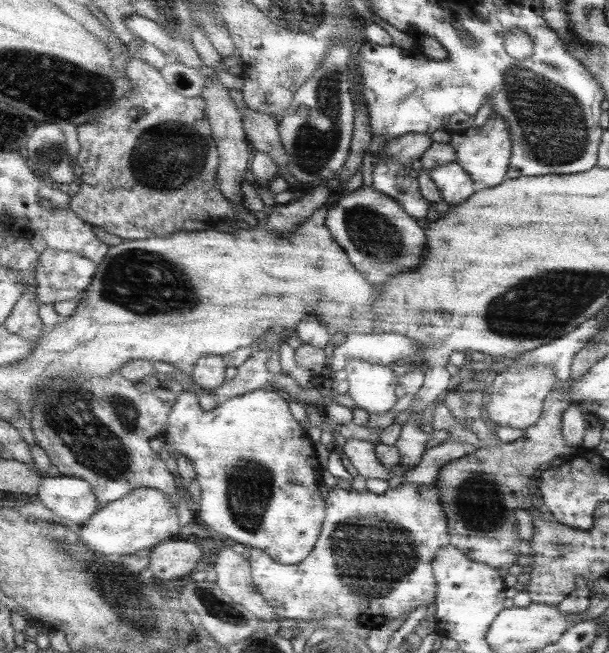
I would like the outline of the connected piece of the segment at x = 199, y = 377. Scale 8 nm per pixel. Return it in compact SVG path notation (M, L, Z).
M203 356L190 372L192 381L199 385L203 391L217 390L227 379L227 364L221 356Z

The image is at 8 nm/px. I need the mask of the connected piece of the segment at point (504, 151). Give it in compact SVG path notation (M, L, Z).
M491 113L480 127L461 127L458 131L450 131L447 144L454 148L454 161L471 177L473 182L483 182L487 187L497 186L504 178L509 166L511 139L509 129L503 118Z

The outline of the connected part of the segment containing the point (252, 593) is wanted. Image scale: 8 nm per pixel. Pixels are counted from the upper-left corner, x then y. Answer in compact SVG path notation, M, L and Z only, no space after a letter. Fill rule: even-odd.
M223 550L216 562L215 582L232 601L241 604L259 620L277 624L279 615L252 579L251 564L235 550Z

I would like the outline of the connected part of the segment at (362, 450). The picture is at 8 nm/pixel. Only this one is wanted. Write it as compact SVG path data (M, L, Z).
M348 440L341 447L341 452L348 457L358 474L365 479L383 479L387 481L395 475L396 471L385 471L375 460L374 444L372 442Z

